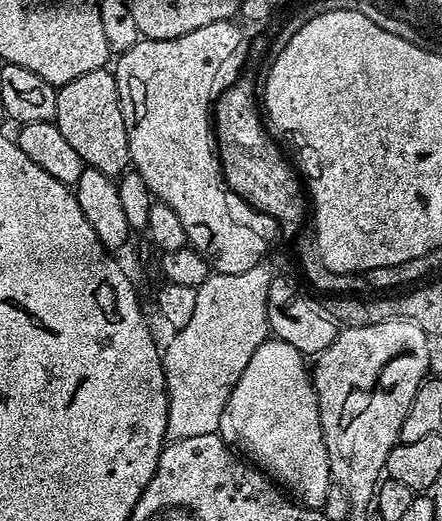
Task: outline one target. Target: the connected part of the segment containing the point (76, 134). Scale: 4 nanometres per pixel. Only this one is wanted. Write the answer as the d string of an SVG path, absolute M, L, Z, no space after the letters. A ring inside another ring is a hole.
M97 68L61 85L56 102L56 123L60 134L64 134L64 139L74 147L76 154L80 154L85 167L115 178L131 167L128 134L113 71Z

